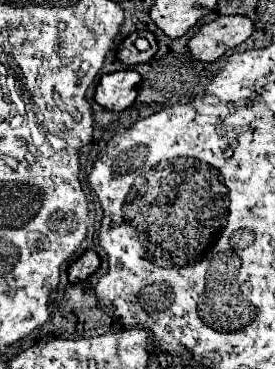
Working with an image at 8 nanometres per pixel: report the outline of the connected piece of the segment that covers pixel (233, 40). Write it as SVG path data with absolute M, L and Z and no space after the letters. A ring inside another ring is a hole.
M219 16L199 28L187 42L187 50L197 62L215 62L227 50L239 46L253 32L253 22L245 16Z

